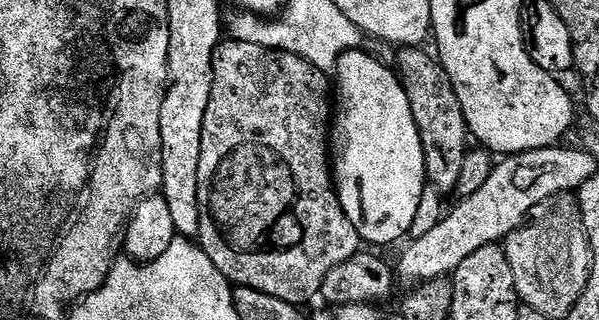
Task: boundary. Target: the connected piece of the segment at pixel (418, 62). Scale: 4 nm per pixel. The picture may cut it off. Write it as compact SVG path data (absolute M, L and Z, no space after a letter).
M423 47L400 48L397 72L409 95L409 107L413 107L413 119L421 135L428 182L437 187L442 195L451 195L461 179L465 155L469 148L469 134L461 103L457 99L457 91L449 75L443 70L438 56L434 52L426 53L425 50Z

